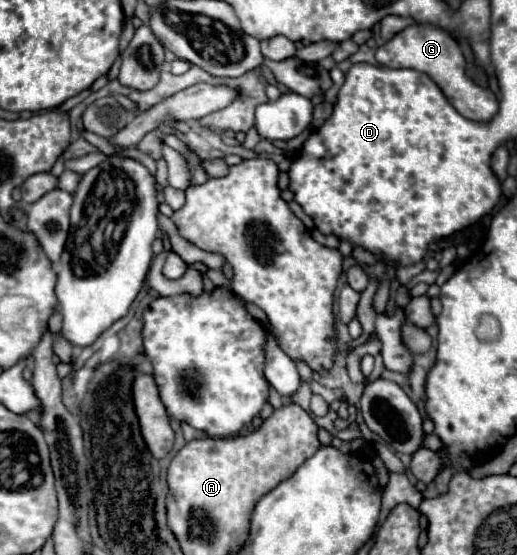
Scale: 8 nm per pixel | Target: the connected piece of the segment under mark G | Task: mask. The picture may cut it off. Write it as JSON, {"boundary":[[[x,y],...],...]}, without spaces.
{"boundary":[[[409,25],[401,33],[397,33],[391,41],[381,45],[375,53],[375,59],[383,67],[391,69],[415,69],[425,75],[429,75],[437,87],[443,91],[443,95],[449,99],[449,103],[467,119],[471,121],[489,121],[497,109],[499,103],[491,89],[483,89],[475,85],[467,73],[465,73],[465,57],[457,45],[455,39],[451,39],[443,29],[433,25]]]}

